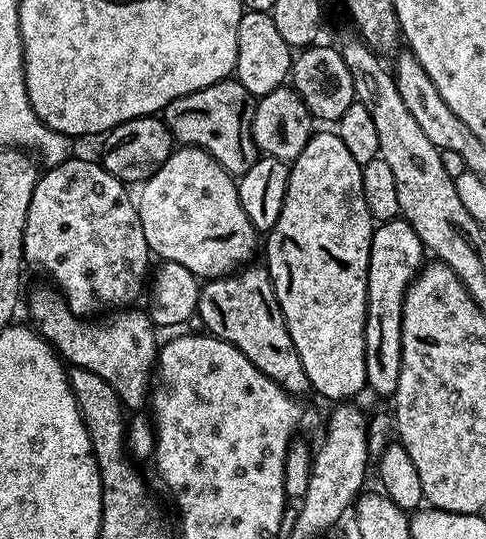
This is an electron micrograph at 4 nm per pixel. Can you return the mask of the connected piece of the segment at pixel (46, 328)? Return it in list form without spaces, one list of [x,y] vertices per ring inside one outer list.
[[[58,288],[35,289],[31,293],[31,317],[34,328],[42,335],[43,339],[49,342],[59,354],[60,358],[68,366],[85,371],[93,371],[93,375],[101,375],[109,387],[118,395],[120,402],[128,410],[139,411],[148,404],[153,388],[155,375],[155,362],[159,359],[159,346],[161,337],[158,337],[157,328],[150,320],[148,314],[139,307],[120,307],[108,312],[102,319],[84,319],[71,310],[63,294]]]

